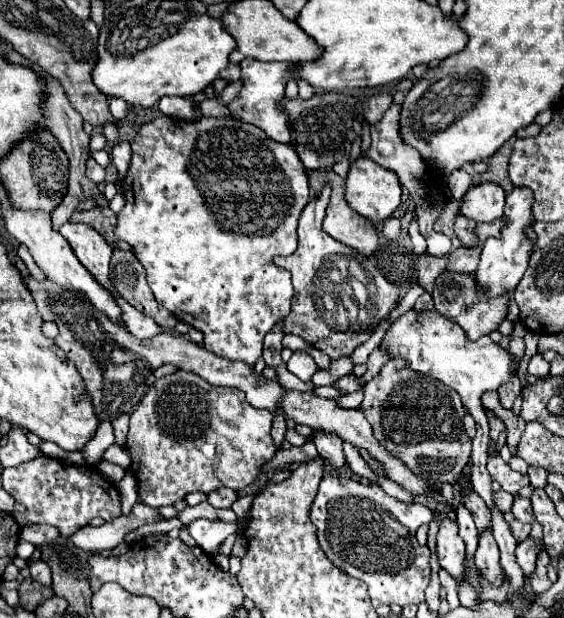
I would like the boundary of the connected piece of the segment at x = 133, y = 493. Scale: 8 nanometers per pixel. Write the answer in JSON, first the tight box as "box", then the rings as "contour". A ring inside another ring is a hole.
{"box":[119,473,139,515],"contour":[[[127,473],[123,477],[123,481],[119,483],[119,493],[121,493],[121,499],[123,499],[123,509],[121,511],[123,511],[123,515],[129,515],[133,505],[139,501],[137,499],[137,481],[133,479],[131,473]]]}

